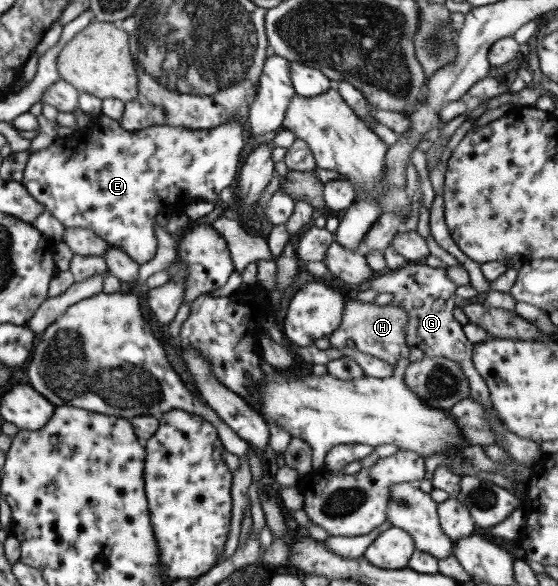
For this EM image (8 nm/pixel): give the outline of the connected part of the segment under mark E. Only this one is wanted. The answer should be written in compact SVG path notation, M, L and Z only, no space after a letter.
M101 114L99 118L84 127L79 133L78 131L62 132L54 139L54 143L46 149L30 153L26 161L25 168L20 183L24 189L28 191L28 195L37 201L42 207L45 207L52 217L56 218L65 228L66 227L82 227L82 229L90 229L100 239L106 241L107 244L116 248L120 248L132 261L138 264L146 263L154 257L156 251L156 237L154 236L155 216L161 213L167 205L175 205L176 203L189 204L196 199L206 199L206 201L216 202L219 199L219 193L224 189L232 186L236 180L239 165L239 154L243 147L244 135L242 135L242 127L240 123L232 117L228 123L220 123L212 129L198 129L191 131L186 127L172 127L172 125L152 125L138 129L138 131L126 131L124 127L120 127L120 119L110 119L106 115Z

